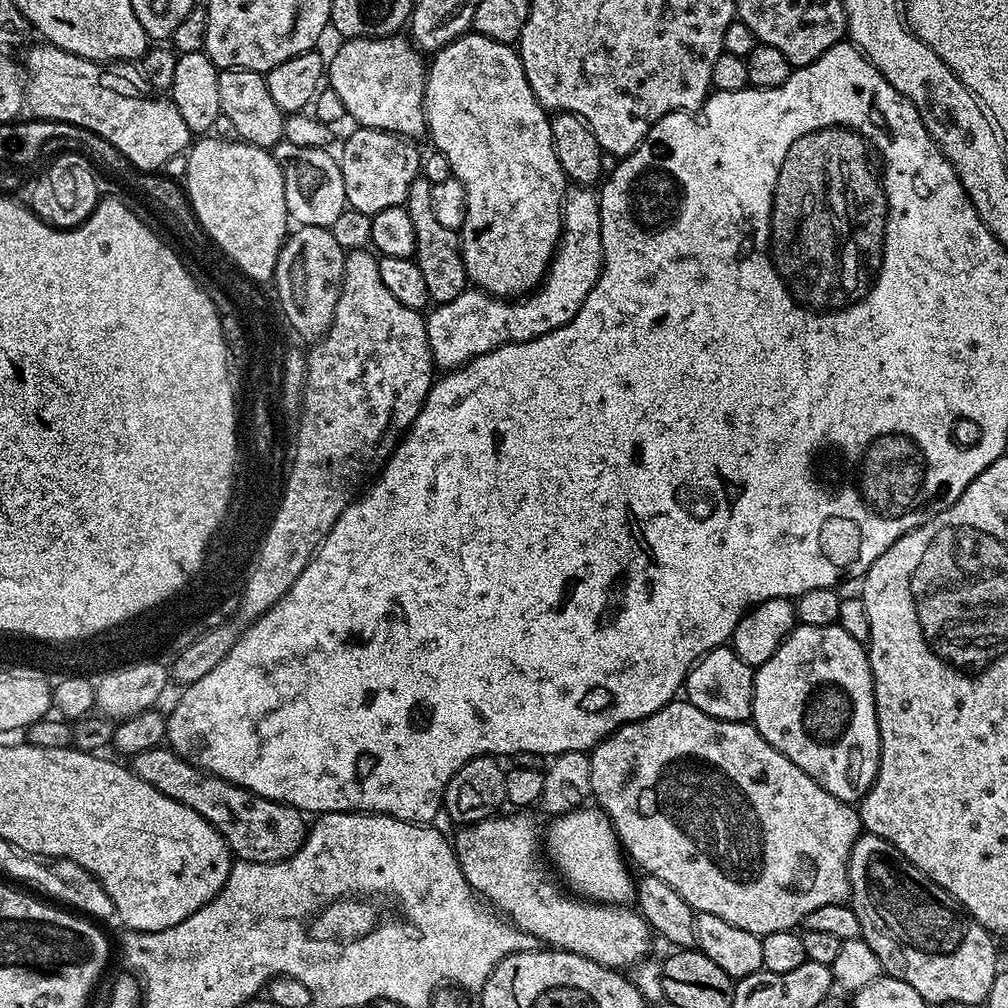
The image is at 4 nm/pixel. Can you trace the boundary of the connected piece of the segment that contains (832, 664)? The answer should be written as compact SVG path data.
M797 623L785 641L787 644L804 644L804 648L796 648L796 660L788 660L788 652L776 652L755 669L751 723L756 725L756 729L762 734L762 738L766 738L766 742L770 742L770 746L786 754L786 758L790 758L790 762L797 764L803 772L807 775L809 772L816 772L814 782L818 782L822 790L834 794L834 798L839 800L855 801L868 793L864 788L864 776L860 776L860 768L864 768L864 764L844 764L844 760L836 760L836 744L808 744L808 740L800 740L796 732L800 732L800 728L808 724L808 708L812 708L812 692L816 692L816 688L824 688L824 684L844 684L844 688L848 688L848 684L868 684L872 667L868 664L865 645L850 638L850 634L846 634L846 630L842 630L839 623L830 626L806 626Z

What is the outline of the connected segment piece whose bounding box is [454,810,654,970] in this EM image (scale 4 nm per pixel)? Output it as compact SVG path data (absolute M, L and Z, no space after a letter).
M512 810L509 813L509 816L497 814L491 816L489 820L465 824L457 831L460 833L457 834L456 840L454 836L458 866L473 892L483 897L497 913L505 912L500 914L507 917L515 927L526 934L534 934L534 938L538 938L553 949L573 952L590 958L602 966L617 970L631 969L644 960L651 953L648 951L652 948L654 933L639 911L619 904L589 902L587 899L577 898L565 891L546 863L546 856L542 851L542 824L540 828L539 822L534 817L528 816L532 814L527 811Z

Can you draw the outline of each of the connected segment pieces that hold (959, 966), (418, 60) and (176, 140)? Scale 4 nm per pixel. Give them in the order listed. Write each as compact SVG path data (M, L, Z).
M861 834L850 850L848 881L852 887L850 906L854 910L854 914L858 914L860 936L870 946L870 950L874 950L874 954L878 954L878 962L882 962L882 966L887 975L898 978L910 986L914 986L914 990L918 990L918 994L922 994L922 998L929 1006L936 1006L936 1004L983 1005L985 1001L987 1001L988 995L990 994L990 986L994 986L994 978L998 971L998 965L996 965L996 944L992 941L995 940L993 933L987 932L949 892L942 890L942 886L938 886L925 872L918 870L918 866L914 866L914 862L910 862L905 858L890 842L886 842L882 838L871 834Z
M397 34L383 38L345 39L341 44L344 45L333 54L332 60L330 56L327 61L326 80L334 94L342 98L345 113L349 117L353 116L355 123L361 128L377 128L409 138L420 138L420 135L423 137L426 132L422 115L426 60L411 39L407 35Z
M39 43L22 59L26 108L37 121L72 124L93 132L116 147L132 168L145 173L163 169L174 154L193 143L194 133L178 114L178 106L167 95L157 94L139 67L128 62L105 66L99 60L87 60L53 44Z

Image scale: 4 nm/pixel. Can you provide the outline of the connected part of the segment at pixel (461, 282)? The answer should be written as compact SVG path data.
M421 174L410 186L406 207L410 214L410 222L414 222L414 257L418 270L422 270L422 279L426 281L426 294L433 305L445 304L458 298L469 287L470 281L466 274L466 266L462 262L460 238L436 217L436 204L432 201L432 184Z

